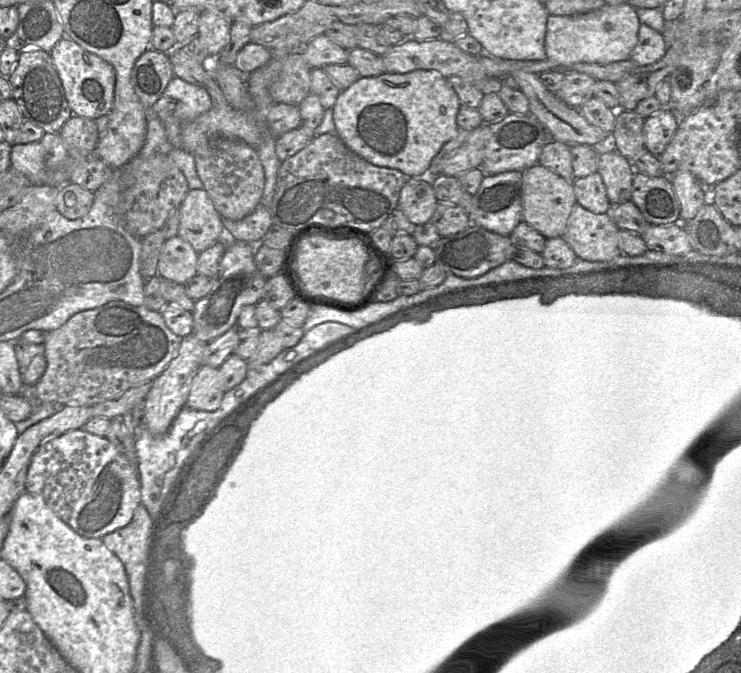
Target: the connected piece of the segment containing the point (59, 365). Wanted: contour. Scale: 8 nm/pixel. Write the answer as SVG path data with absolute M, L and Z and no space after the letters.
M114 300L103 306L76 313L61 327L47 333L44 341L46 369L41 379L32 386L21 386L20 396L33 402L61 403L69 406L93 406L115 398L126 390L160 375L176 355L182 338L166 325L160 312L146 306L133 306Z

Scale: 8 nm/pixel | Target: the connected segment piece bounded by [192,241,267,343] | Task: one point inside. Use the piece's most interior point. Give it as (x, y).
(238, 282)

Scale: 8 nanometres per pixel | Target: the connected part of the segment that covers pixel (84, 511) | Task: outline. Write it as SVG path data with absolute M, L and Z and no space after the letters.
M82 428L68 431L41 444L28 469L26 490L40 496L76 533L87 538L102 538L126 526L137 506L142 503L137 468L106 437L94 435Z

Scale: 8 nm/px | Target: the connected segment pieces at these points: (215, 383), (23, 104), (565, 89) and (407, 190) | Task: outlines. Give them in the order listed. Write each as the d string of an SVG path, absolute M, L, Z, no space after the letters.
M203 365L195 376L186 407L198 411L215 411L219 408L224 391L221 388L219 368Z
M37 47L20 51L7 79L12 88L12 99L17 103L24 120L34 123L46 133L59 133L65 122L74 115L50 53Z
M568 72L557 93L567 105L579 109L585 102L594 97L596 80L581 72Z
M408 177L403 185L397 207L414 225L429 222L437 206L429 177Z

